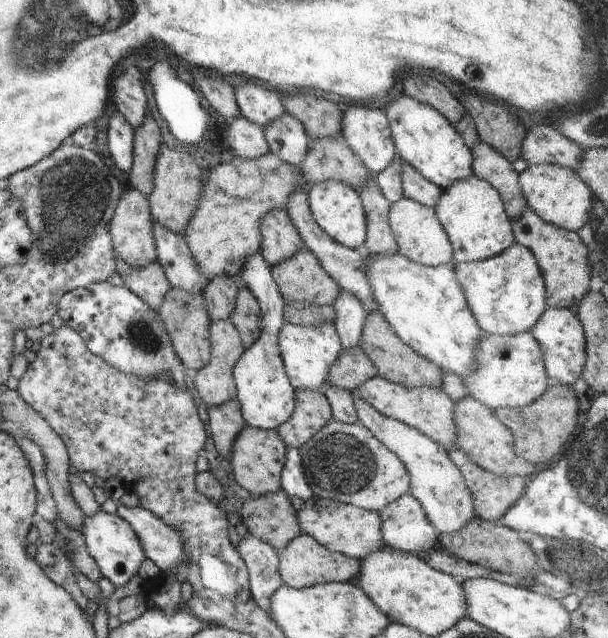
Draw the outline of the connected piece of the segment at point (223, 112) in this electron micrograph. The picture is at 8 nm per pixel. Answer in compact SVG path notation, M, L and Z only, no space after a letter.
M208 77L208 79L200 81L200 91L208 99L208 103L210 103L210 107L214 109L215 113L224 117L227 122L241 116L234 89L228 81Z

